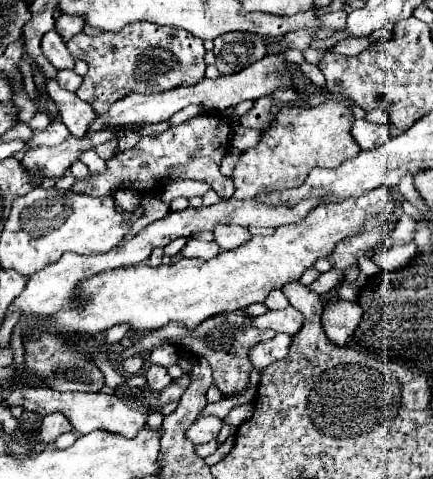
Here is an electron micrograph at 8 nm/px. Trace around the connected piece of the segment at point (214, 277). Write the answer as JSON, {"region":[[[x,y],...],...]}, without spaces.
{"region":[[[379,187],[375,189],[375,197],[351,197],[343,199],[343,203],[321,203],[315,207],[307,217],[303,217],[297,223],[287,223],[275,229],[273,235],[253,235],[243,247],[237,247],[237,251],[221,251],[217,257],[211,261],[201,261],[201,259],[179,259],[171,265],[137,265],[137,267],[127,267],[127,269],[113,269],[113,271],[103,271],[95,277],[83,279],[75,287],[75,307],[69,311],[59,311],[59,315],[49,317],[47,321],[37,321],[37,329],[47,327],[51,331],[59,331],[59,335],[69,333],[83,333],[83,335],[97,335],[113,325],[127,323],[131,331],[155,331],[161,329],[169,323],[179,323],[187,331],[193,331],[201,321],[207,317],[225,313],[225,311],[235,311],[249,307],[251,303],[263,303],[267,295],[273,289],[281,289],[285,283],[299,279],[301,273],[311,267],[319,257],[329,255],[335,245],[351,235],[357,235],[361,231],[361,225],[365,223],[367,217],[379,217],[387,219],[393,211],[397,209],[397,201],[393,199],[393,193],[389,187]]]}

